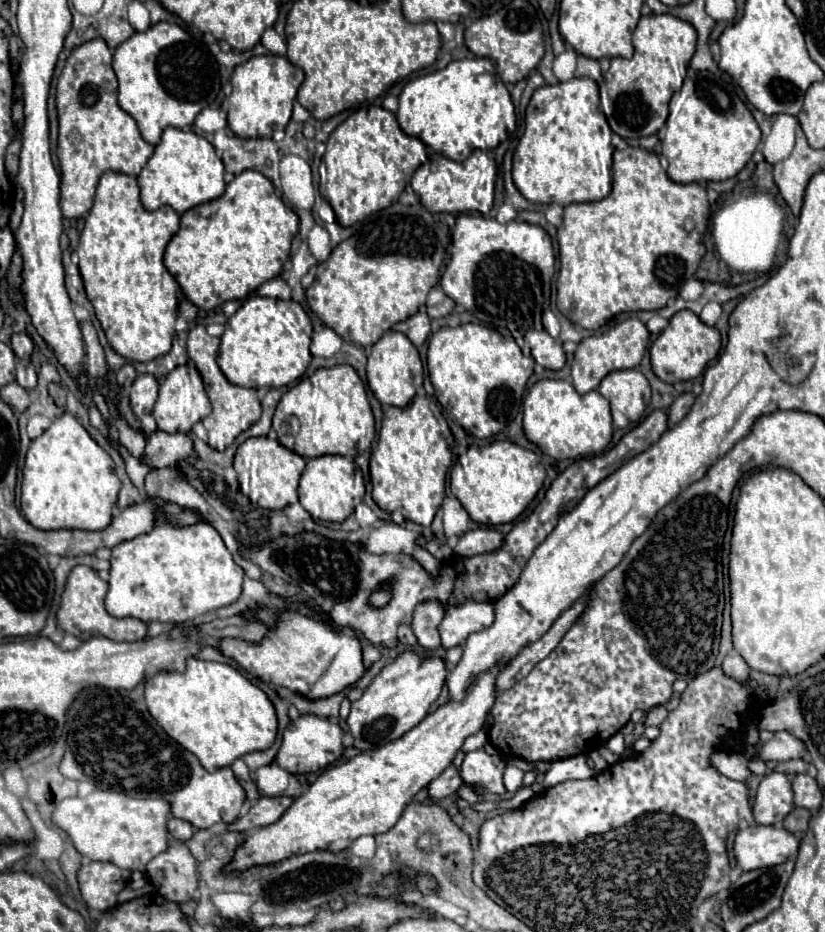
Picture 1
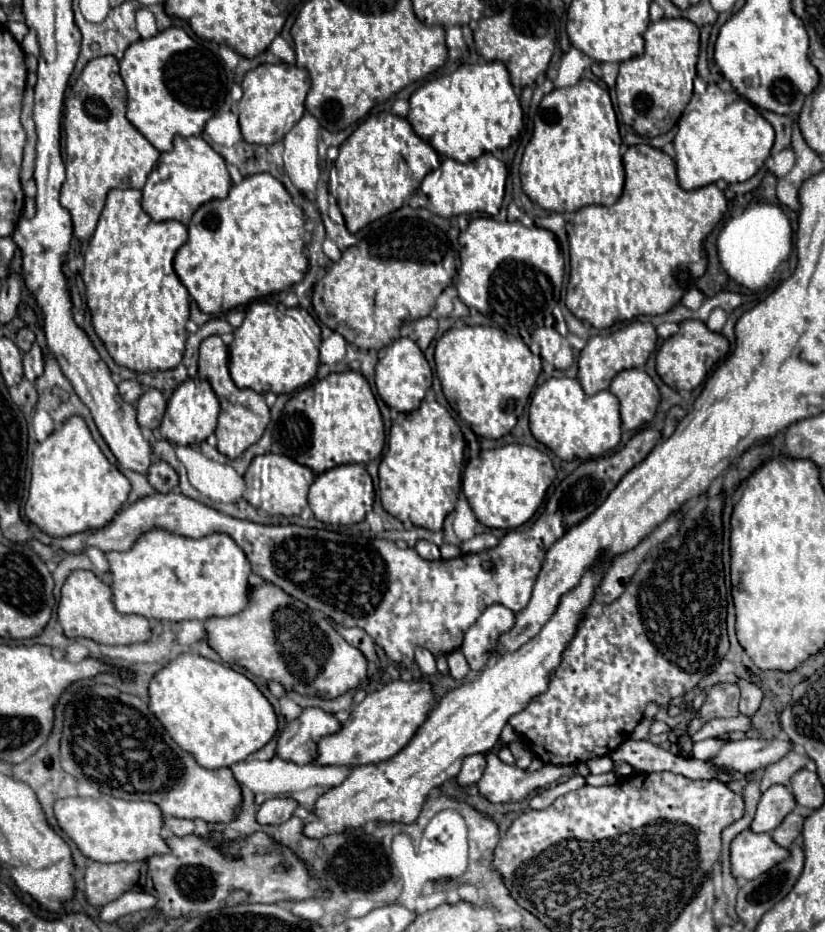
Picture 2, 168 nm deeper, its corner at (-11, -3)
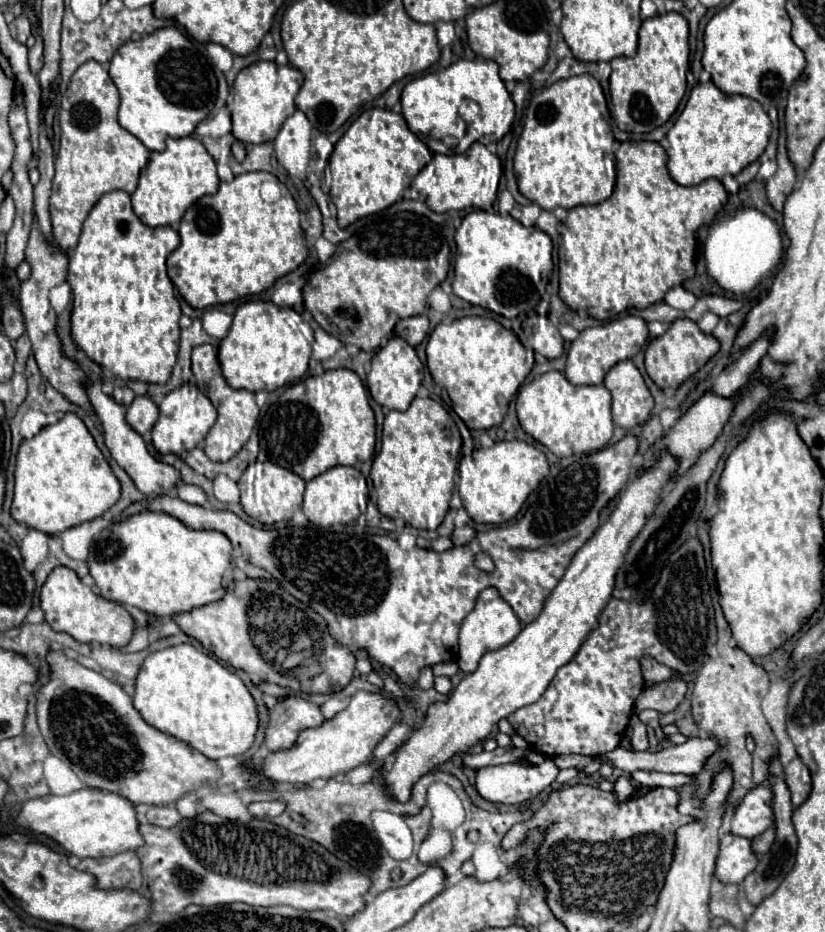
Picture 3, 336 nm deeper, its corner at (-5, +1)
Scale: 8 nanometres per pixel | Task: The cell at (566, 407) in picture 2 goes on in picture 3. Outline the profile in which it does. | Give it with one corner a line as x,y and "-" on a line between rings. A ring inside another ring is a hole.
549,371
523,385
517,393
517,419
527,435
557,457
603,449
613,435
611,397
605,385
571,385
563,373

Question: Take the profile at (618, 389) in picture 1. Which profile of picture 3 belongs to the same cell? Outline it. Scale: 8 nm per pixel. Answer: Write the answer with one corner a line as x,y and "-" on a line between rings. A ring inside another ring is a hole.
627,359
609,369
605,387
613,395
613,423
617,427
631,429
651,417
653,397
633,361

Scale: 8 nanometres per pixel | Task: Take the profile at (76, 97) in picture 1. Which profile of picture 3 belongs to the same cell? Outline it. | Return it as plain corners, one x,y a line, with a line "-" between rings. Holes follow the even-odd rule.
87,61
73,73
65,99
61,101
61,143
55,157
55,177
49,197
49,215
55,245
63,251
75,249
81,227
101,195
121,189
133,193
139,173
149,161
149,149
117,121
119,93
105,65

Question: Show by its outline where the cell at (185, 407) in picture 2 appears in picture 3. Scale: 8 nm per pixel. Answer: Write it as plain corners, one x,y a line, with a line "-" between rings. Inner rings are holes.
185,383
173,389
159,405
159,419
153,427
153,447
159,455
165,453
181,455
183,451
195,449
203,445
205,435
215,425
215,419
217,419
217,409
211,405
211,401
197,389
197,385

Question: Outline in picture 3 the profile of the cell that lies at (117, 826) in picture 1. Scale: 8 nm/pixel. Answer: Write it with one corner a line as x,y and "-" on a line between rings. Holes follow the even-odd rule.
83,789
71,795
45,795
21,803
15,825
33,833
45,835
57,841
71,855
83,857
109,857
121,851
135,851
143,845
143,837
137,831
137,819
133,803
121,795
97,789

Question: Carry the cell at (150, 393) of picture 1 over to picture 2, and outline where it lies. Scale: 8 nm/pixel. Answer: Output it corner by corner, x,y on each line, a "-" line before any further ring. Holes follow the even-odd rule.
147,389
137,403
137,421
143,429
157,429
165,415
167,399
159,389

